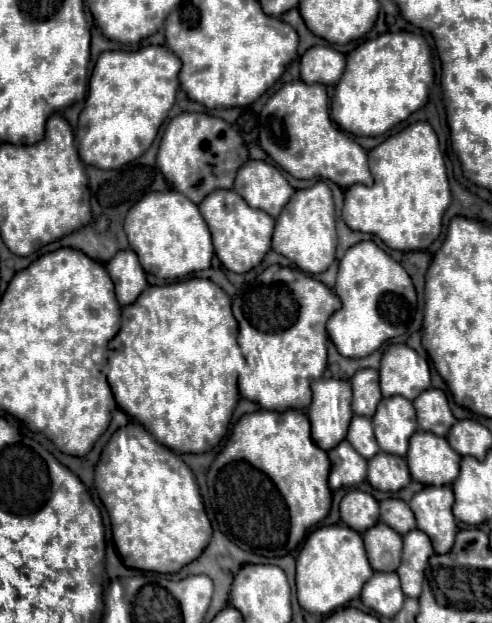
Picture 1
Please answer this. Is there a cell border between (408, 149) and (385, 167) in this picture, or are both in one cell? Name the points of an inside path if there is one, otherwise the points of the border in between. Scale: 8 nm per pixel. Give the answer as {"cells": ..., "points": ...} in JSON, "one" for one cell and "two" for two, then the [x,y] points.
{"cells":"one","points":[[395,169]]}

